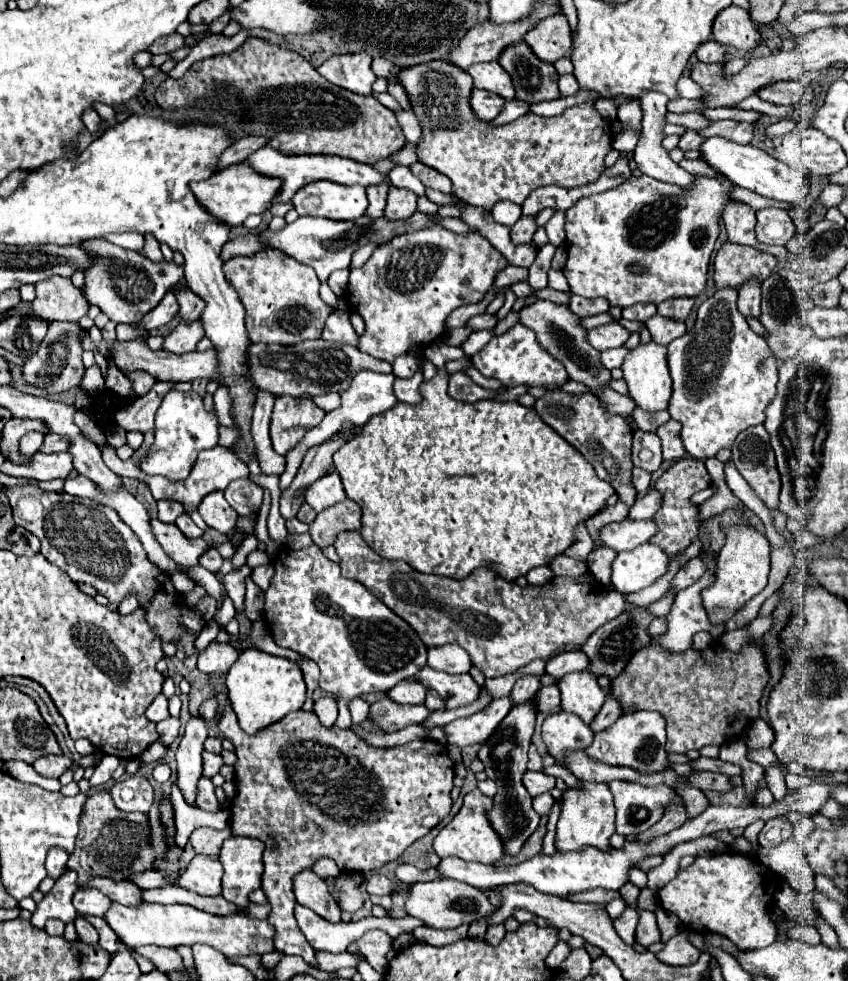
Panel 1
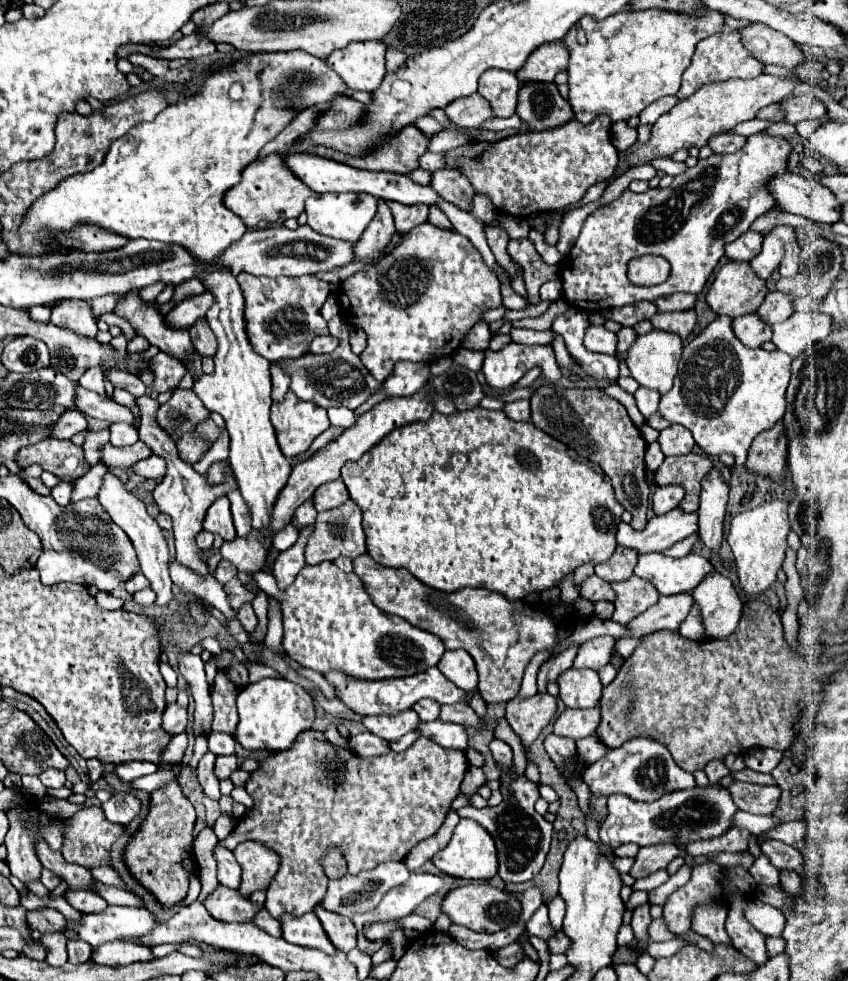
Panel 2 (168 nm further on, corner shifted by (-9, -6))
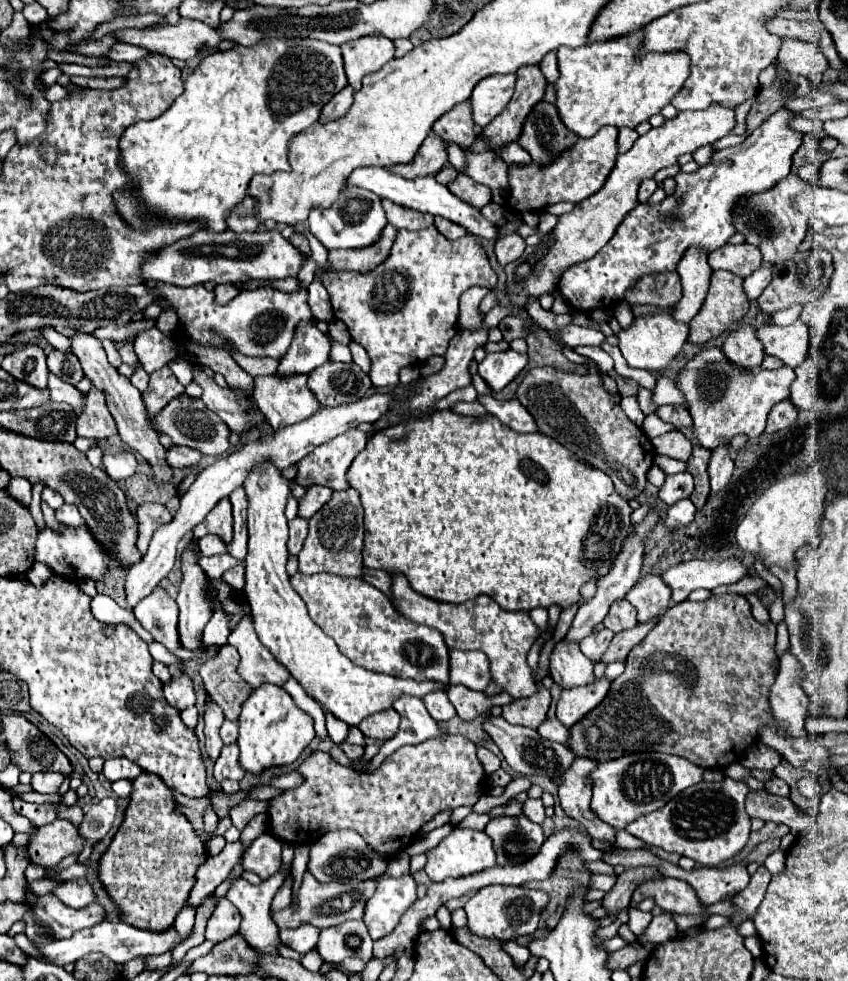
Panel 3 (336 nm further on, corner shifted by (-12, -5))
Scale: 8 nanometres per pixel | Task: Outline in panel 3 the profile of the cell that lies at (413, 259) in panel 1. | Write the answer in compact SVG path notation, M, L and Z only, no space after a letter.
M436 226L422 230L398 230L390 256L372 272L324 272L322 278L330 294L334 316L348 326L352 340L362 344L370 356L370 380L376 388L396 388L400 382L398 374L404 366L422 364L432 356L444 356L448 342L456 336L460 296L472 286L494 288L498 284L498 276L492 270L484 248L476 244L472 236L448 240L436 230Z

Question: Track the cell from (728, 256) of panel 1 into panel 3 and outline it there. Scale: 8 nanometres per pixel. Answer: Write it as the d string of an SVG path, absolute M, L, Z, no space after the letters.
M716 270L712 274L712 280L710 280L710 290L708 290L708 296L698 312L696 318L692 318L690 322L690 336L688 340L690 342L696 342L696 344L704 344L708 342L710 338L722 334L724 330L730 330L736 322L742 320L742 316L746 314L748 306L750 306L750 300L742 288L742 278L732 274L732 272L726 272L726 270Z

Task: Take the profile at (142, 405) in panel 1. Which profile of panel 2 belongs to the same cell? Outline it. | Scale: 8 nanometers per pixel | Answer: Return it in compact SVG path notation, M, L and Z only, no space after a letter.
M81 385L77 387L77 399L75 399L75 409L95 417L95 419L105 419L109 423L115 421L123 421L123 423L133 423L133 415L127 407L115 403L113 399L105 399L103 395L95 393L95 391L87 391Z

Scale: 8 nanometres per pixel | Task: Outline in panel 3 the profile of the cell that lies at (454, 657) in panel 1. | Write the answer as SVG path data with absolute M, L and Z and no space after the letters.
M450 650L450 684L484 690L490 682L490 666L484 654Z

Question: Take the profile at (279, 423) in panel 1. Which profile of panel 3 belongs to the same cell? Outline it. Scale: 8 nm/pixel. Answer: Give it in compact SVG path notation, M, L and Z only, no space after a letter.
M298 374L296 378L288 378L288 382L276 382L276 378L272 376L256 380L256 406L268 418L268 422L272 422L274 430L302 422L320 410L320 402L316 402L316 396L308 390L306 378L306 374Z

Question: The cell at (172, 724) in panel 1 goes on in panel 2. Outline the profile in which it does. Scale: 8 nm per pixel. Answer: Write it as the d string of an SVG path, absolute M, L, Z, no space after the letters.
M171 703L171 705L167 705L167 709L163 713L163 729L169 735L177 735L177 733L185 731L187 719L189 719L187 707L179 707L177 703Z

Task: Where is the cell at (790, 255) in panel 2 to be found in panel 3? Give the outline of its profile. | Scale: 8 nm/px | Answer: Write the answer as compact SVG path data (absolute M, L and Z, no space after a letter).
M790 174L776 186L776 190L768 190L768 194L758 194L756 198L744 198L740 204L740 210L736 210L736 230L746 236L748 244L754 244L762 250L764 262L786 262L792 260L792 254L796 254L798 246L806 238L808 230L808 218L794 210L792 198L800 192L806 192L810 184L800 180L796 174Z

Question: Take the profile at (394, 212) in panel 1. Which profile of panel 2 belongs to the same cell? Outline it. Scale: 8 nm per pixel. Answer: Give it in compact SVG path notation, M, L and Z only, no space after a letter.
M387 201L391 213L393 213L393 221L395 221L395 227L399 233L405 233L405 231L411 231L413 227L421 225L427 221L427 211L429 207L425 205L413 205L413 207L405 207L401 203L391 203Z

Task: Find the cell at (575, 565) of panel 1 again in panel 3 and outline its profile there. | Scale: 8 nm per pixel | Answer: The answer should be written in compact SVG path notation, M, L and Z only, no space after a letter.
M614 600L610 606L610 612L604 618L604 626L612 632L620 632L626 628L632 628L636 624L636 608L628 604L626 600Z

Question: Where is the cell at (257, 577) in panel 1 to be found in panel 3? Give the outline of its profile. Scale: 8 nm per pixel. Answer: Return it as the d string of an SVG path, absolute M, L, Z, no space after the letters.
M324 710L324 716L326 716L326 730L328 730L328 734L330 734L330 738L334 740L334 742L344 742L344 738L346 738L346 734L348 734L348 724L346 722L342 722L342 720L338 720L332 712L328 712L328 710Z

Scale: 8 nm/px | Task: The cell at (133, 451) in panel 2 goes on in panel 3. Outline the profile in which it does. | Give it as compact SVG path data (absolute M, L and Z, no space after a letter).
M172 446L166 450L166 462L172 468L186 468L186 466L194 466L198 464L202 458L200 452L192 450L192 448L184 448L184 446Z

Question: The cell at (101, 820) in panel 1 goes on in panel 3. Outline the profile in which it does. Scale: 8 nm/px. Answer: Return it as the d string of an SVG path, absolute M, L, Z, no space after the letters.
M54 820L38 828L36 838L28 844L28 854L40 866L56 866L64 856L80 854L84 846L86 838L80 834L80 826L70 820Z

